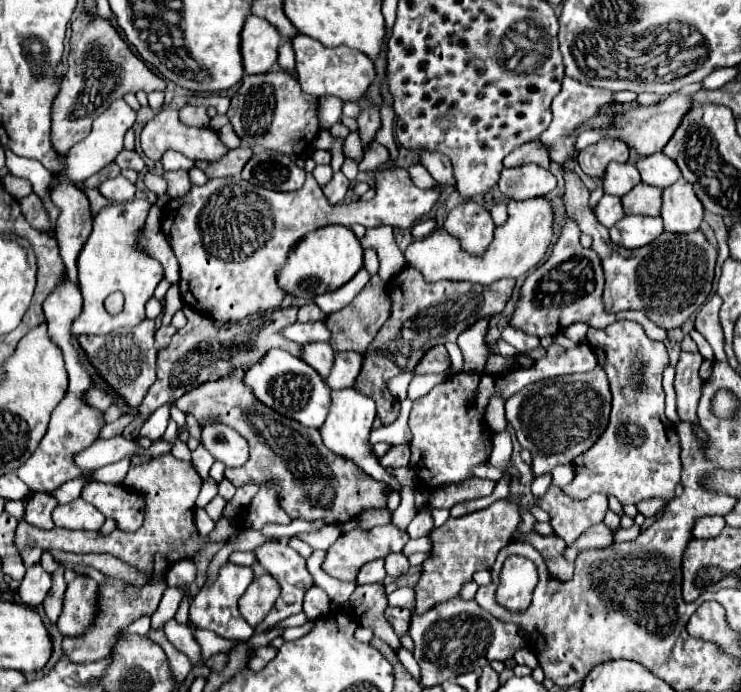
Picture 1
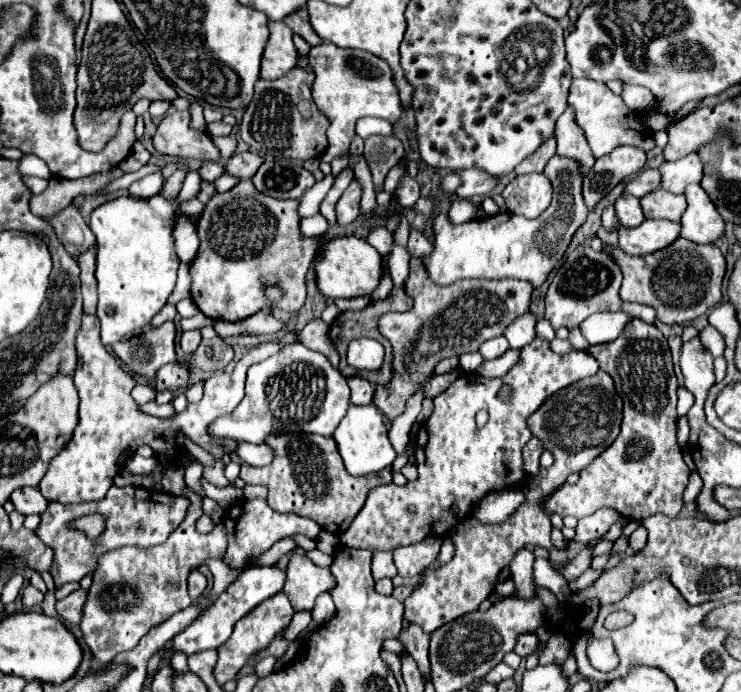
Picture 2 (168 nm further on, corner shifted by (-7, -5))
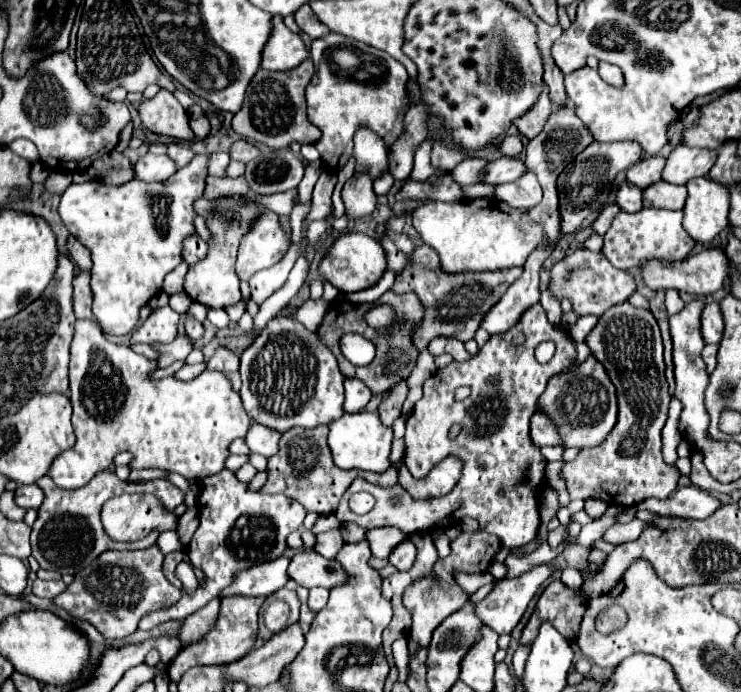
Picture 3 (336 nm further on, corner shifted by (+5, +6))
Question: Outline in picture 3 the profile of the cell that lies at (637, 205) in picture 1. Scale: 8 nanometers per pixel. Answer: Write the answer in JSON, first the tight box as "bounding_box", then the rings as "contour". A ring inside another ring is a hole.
{"bounding_box":[644,180,686,210],"contour":[[[660,180],[644,190],[644,206],[682,210],[686,204],[686,196],[686,186],[676,186]]]}

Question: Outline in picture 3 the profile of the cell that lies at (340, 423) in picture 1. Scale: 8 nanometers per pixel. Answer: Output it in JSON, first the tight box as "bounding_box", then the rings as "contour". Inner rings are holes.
{"bounding_box":[328,412,392,472],"contour":[[[372,412],[346,414],[340,420],[330,424],[328,446],[332,450],[334,464],[342,470],[366,470],[366,472],[386,472],[390,464],[390,448],[392,448],[392,430],[380,422],[380,418]]]}

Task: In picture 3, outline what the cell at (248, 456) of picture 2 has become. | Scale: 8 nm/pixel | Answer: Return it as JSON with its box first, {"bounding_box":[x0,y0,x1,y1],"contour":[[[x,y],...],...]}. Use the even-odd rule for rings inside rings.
{"bounding_box":[246,424,282,458],"contour":[[[252,424],[252,428],[246,434],[246,444],[248,444],[250,452],[270,458],[278,452],[280,438],[282,438],[282,432],[272,430],[264,424]]]}

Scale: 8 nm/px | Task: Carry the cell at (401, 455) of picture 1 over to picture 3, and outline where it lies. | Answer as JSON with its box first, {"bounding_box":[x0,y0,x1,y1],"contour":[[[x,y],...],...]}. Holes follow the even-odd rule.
{"bounding_box":[262,426,398,514],"contour":[[[328,426],[318,428],[292,428],[284,432],[280,440],[280,452],[268,458],[268,482],[262,488],[262,492],[276,494],[282,492],[294,500],[298,500],[308,512],[316,514],[334,514],[338,508],[338,502],[342,494],[348,490],[354,478],[362,476],[372,484],[378,484],[382,488],[392,488],[398,484],[396,470],[384,472],[384,476],[376,476],[370,472],[344,472],[336,468],[330,448],[328,448]]]}

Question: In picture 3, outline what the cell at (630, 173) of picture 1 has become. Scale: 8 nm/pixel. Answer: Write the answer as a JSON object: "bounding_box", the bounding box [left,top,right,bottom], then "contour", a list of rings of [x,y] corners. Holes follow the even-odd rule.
{"bounding_box":[626,156,666,190],"contour":[[[650,156],[646,160],[640,160],[632,168],[626,170],[626,176],[632,184],[638,184],[642,190],[662,180],[662,170],[666,166],[664,156]]]}

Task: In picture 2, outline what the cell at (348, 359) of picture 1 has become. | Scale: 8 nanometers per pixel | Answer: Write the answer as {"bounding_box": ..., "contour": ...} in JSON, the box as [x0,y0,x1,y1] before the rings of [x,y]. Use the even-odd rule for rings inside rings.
{"bounding_box":[348,377,374,405],"contour":[[[348,377],[348,387],[352,391],[350,403],[354,405],[370,405],[372,403],[372,395],[374,395],[374,387],[368,379],[364,377]]]}

